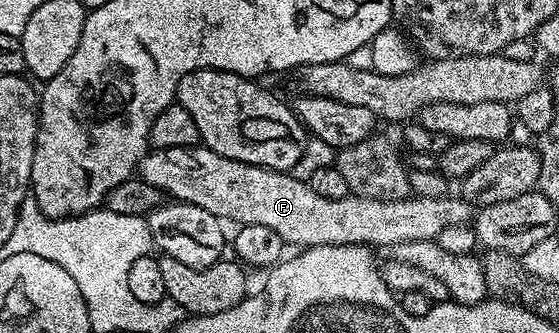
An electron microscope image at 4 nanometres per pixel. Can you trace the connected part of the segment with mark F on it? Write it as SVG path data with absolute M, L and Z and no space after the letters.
M200 143L187 147L153 149L141 161L139 177L172 200L203 207L203 211L211 211L211 215L226 222L234 221L234 226L259 223L278 233L289 247L388 247L395 243L411 243L415 239L432 241L447 227L469 225L475 217L474 206L457 195L439 199L410 195L402 201L352 195L343 199L323 199L323 195L315 195L315 191L311 191L308 180L294 177L292 172L239 163Z

